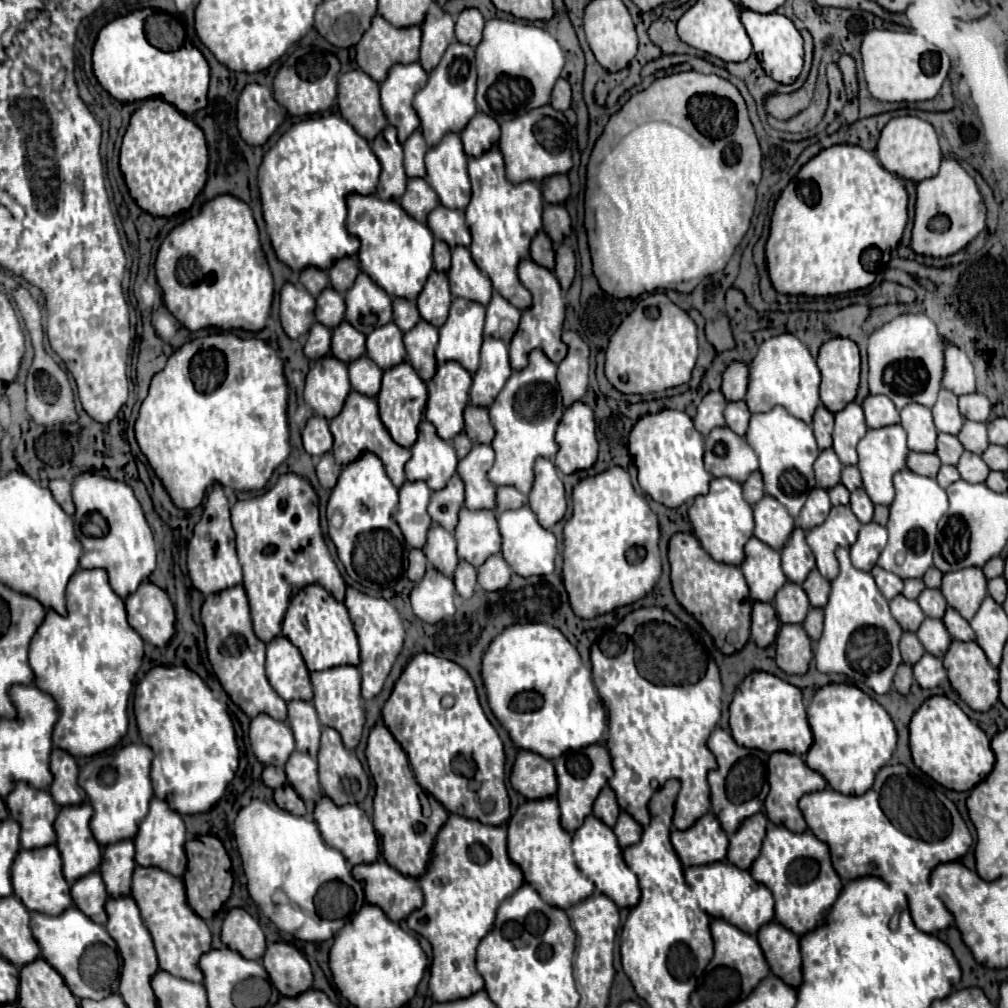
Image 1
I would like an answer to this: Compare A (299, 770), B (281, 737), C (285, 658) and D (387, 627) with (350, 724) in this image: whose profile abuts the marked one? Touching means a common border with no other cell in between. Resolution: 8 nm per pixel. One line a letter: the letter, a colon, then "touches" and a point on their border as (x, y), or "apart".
A: apart
B: apart
C: touches (312, 687)
D: touches (360, 684)

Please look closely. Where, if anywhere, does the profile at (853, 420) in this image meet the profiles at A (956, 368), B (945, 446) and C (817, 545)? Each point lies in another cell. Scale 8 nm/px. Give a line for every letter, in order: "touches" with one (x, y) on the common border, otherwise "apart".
A: apart
B: apart
C: apart

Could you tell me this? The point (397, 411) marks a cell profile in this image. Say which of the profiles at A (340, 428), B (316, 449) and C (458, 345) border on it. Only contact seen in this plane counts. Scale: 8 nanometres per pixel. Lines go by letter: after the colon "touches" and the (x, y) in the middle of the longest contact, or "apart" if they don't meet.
A: touches (386, 428)
B: apart
C: apart

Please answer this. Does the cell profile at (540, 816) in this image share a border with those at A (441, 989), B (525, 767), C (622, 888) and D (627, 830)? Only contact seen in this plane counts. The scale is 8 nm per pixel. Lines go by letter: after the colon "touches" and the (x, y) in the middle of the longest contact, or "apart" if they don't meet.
A: touches (511, 858)
B: touches (541, 798)
C: touches (577, 864)
D: apart

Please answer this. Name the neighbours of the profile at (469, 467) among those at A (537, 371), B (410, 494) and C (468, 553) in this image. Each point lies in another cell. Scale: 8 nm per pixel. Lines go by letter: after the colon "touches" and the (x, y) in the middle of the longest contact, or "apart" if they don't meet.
A: touches (491, 467)
B: apart
C: touches (479, 509)

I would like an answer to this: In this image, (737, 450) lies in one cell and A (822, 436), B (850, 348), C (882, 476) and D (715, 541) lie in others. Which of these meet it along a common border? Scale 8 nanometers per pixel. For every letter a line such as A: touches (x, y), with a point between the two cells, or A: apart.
A: apart
B: apart
C: apart
D: touches (728, 477)

